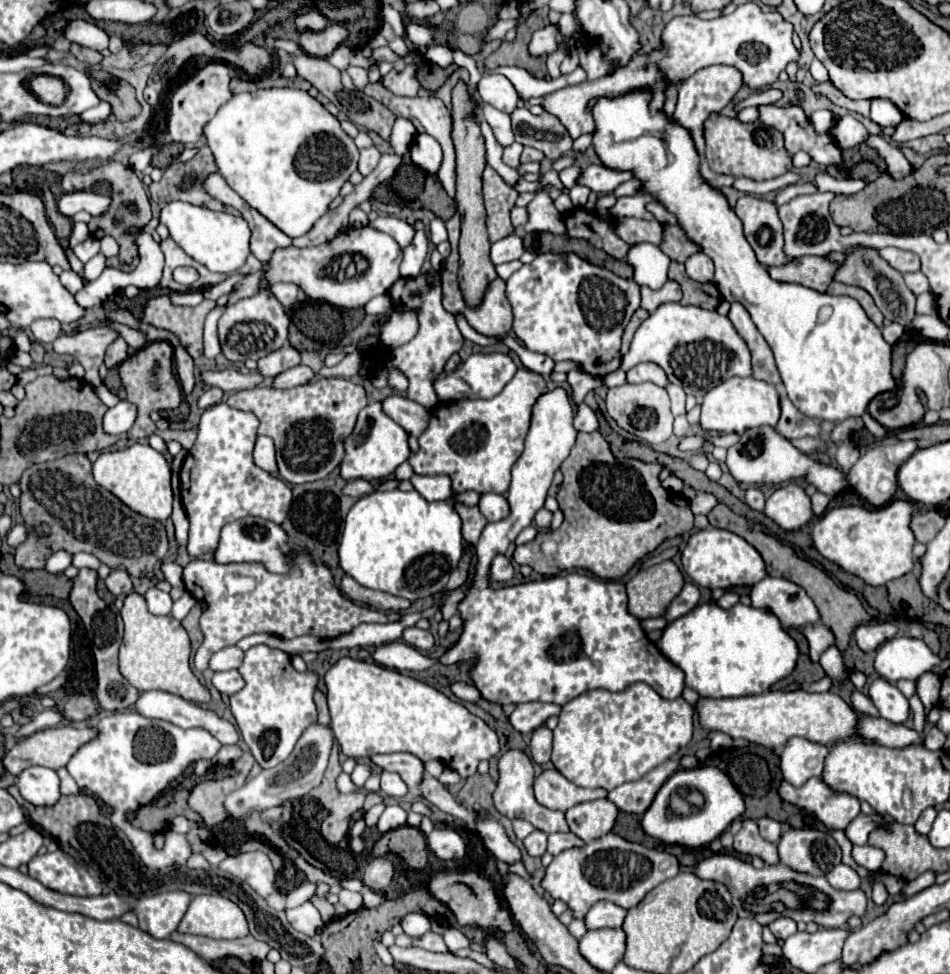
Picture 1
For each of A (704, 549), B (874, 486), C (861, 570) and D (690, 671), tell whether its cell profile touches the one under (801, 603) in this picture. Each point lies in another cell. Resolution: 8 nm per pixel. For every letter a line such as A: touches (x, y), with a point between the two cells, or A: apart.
A: touches (759, 580)
B: apart
C: apart
D: touches (773, 614)

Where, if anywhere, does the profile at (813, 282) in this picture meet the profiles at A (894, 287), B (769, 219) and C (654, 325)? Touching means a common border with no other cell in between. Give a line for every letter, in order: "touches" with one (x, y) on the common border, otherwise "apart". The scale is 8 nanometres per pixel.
A: touches (836, 270)
B: touches (780, 264)
C: apart

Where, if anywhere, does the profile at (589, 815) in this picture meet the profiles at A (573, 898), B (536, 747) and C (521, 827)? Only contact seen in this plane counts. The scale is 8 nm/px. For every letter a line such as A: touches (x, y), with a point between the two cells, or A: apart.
A: touches (597, 838)
B: apart
C: apart

